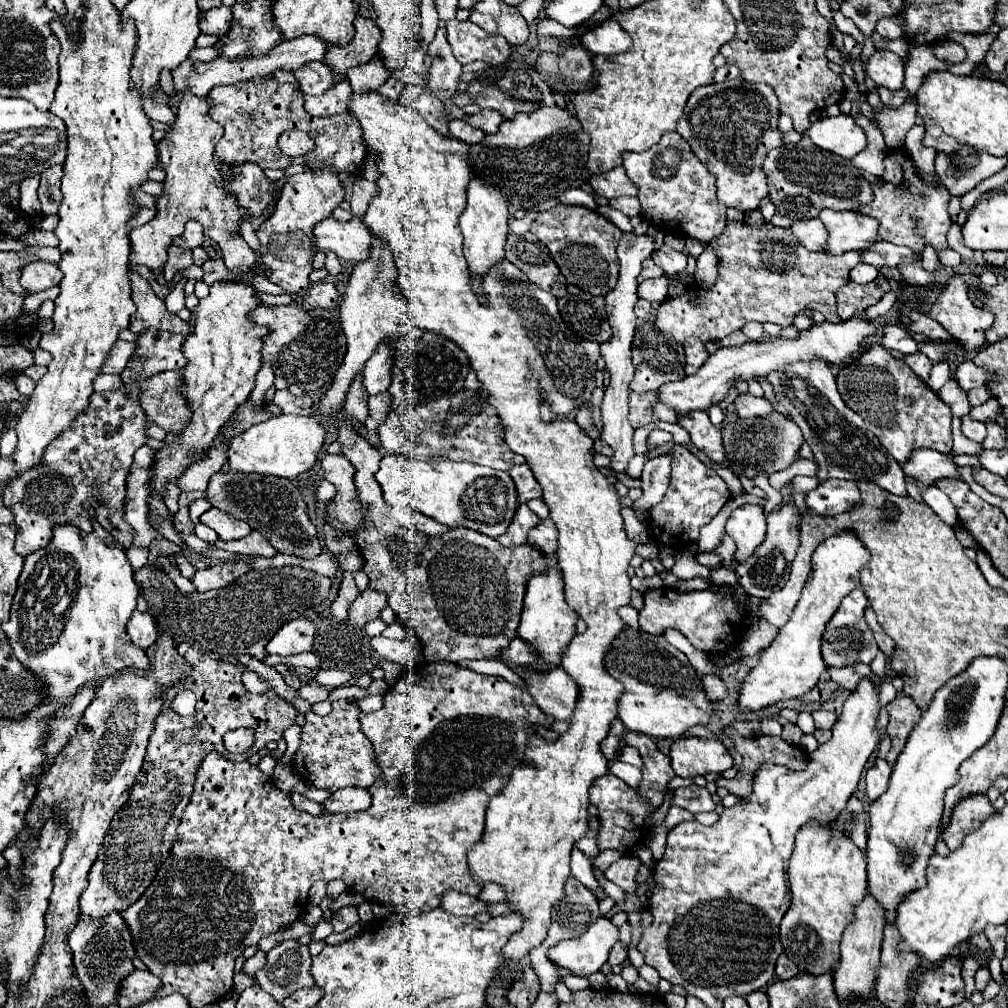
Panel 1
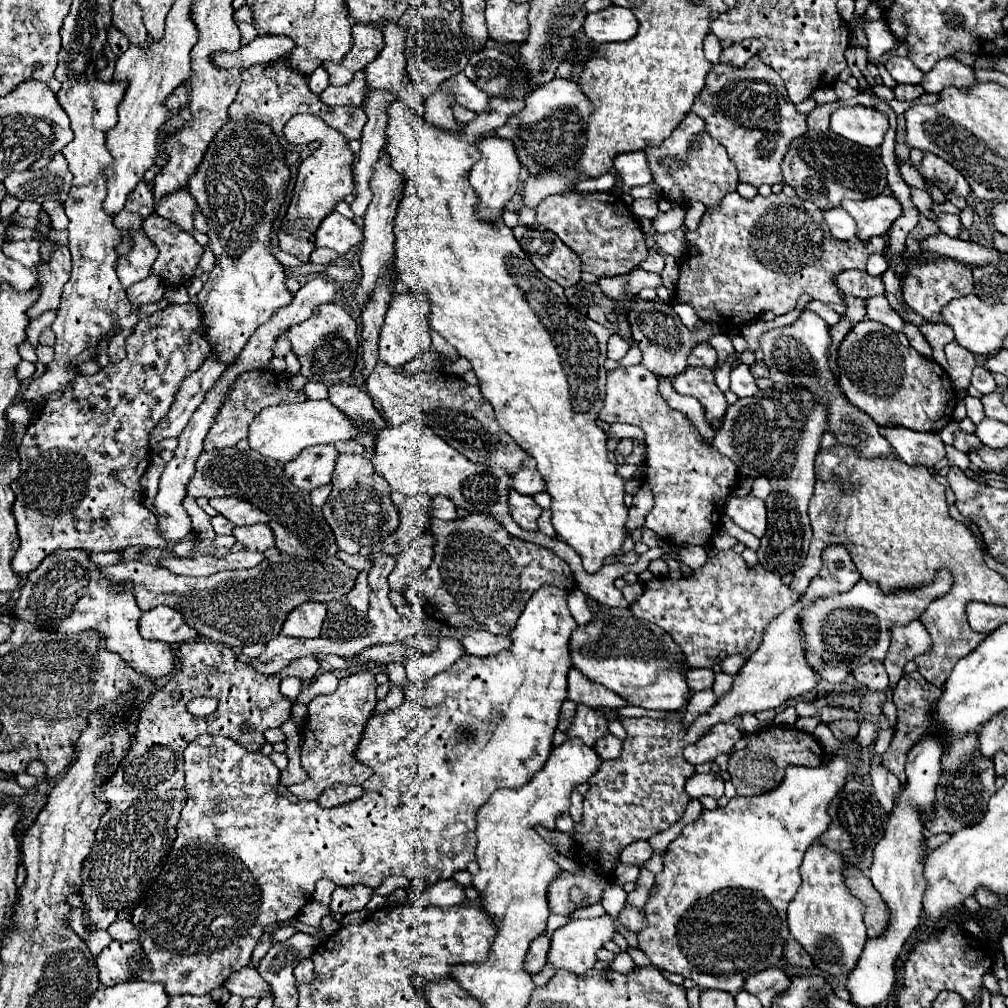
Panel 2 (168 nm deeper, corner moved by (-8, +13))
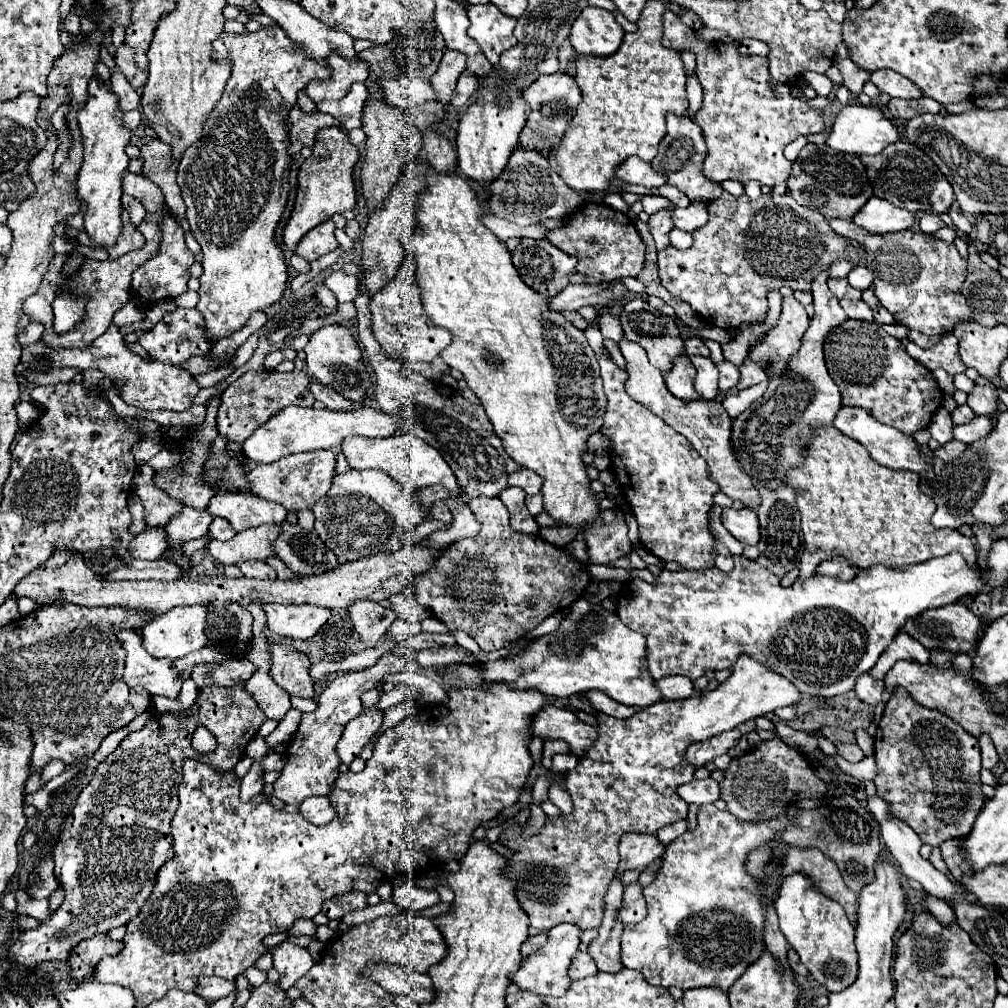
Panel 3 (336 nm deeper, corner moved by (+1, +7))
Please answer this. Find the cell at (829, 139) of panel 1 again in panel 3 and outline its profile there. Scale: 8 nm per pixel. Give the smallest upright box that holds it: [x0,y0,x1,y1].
[827,104,899,156]

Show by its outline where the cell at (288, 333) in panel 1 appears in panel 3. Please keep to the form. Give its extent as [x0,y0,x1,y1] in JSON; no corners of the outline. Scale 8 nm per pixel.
[303,324,371,404]

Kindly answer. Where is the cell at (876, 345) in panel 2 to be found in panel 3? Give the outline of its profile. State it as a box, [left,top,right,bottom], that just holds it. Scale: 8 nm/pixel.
[825,320,943,436]

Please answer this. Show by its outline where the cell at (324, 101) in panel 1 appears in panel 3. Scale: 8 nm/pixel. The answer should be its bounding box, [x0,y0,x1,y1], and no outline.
[317,82,369,130]

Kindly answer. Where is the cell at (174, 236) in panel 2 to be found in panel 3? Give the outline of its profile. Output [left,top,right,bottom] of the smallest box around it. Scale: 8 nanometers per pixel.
[131,216,195,304]

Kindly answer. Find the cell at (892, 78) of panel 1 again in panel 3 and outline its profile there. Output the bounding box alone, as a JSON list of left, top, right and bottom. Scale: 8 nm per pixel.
[871,70,921,98]

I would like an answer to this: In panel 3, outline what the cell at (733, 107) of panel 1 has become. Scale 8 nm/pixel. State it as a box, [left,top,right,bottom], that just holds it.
[663,10,825,186]

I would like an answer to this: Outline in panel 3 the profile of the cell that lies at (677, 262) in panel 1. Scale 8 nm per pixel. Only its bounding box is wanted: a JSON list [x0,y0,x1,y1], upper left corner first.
[647,210,673,250]

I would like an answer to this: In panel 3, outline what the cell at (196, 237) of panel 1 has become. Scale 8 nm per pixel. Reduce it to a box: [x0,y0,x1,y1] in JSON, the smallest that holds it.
[123,172,167,214]

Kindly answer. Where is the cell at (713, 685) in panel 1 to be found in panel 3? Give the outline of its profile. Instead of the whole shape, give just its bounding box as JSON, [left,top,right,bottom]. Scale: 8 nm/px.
[657,676,693,700]

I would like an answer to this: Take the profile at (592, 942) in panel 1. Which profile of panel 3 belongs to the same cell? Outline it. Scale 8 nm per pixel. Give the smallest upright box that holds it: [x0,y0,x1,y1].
[511,924,581,996]

